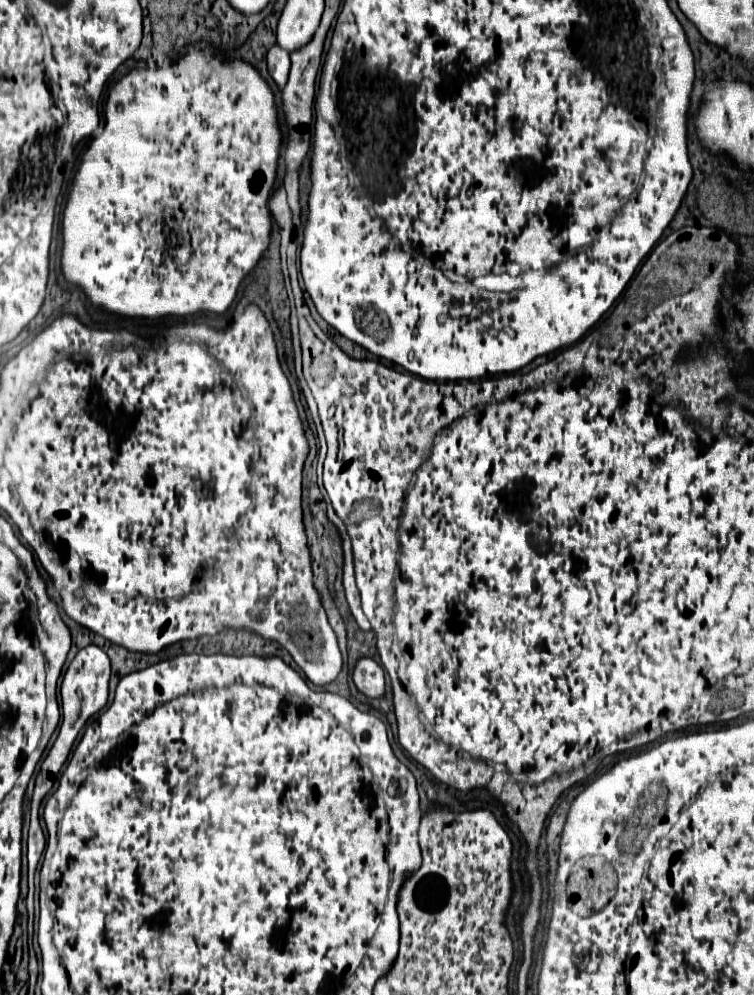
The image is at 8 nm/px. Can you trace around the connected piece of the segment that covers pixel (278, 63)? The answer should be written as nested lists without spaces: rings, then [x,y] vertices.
[[[274,44],[270,50],[268,50],[268,72],[270,76],[274,78],[274,82],[284,88],[286,80],[288,80],[288,74],[290,74],[290,54],[286,50],[282,50],[278,44]]]

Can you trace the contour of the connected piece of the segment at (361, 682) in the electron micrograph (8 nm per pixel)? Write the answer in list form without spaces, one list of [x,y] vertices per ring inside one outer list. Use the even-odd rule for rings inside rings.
[[[372,658],[358,660],[354,672],[352,672],[354,684],[362,694],[368,698],[382,698],[386,694],[386,674],[380,664],[376,664]]]

